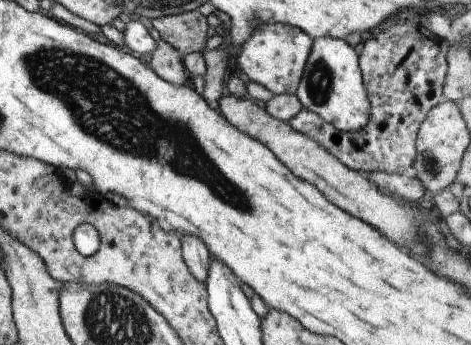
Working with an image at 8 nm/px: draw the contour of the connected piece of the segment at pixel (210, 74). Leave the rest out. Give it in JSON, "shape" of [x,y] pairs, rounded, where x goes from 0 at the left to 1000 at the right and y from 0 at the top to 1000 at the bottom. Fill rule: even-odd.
{"shape":[[[480,130],[471,142],[452,139],[442,148],[433,148],[429,154],[431,174],[437,186],[435,217],[433,226],[433,261],[427,275],[439,304],[448,316],[461,313],[461,293],[465,281],[473,275],[471,258],[471,217],[482,200],[484,191],[484,168],[482,148],[490,142],[490,130]]]}

